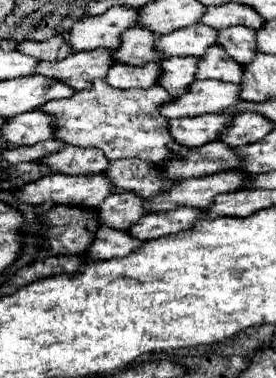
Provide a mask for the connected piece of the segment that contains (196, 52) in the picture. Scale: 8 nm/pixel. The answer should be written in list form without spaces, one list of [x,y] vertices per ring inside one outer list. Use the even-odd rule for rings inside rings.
[[[192,25],[190,29],[178,29],[156,39],[158,49],[166,57],[202,57],[210,47],[218,45],[218,31],[210,25]]]

